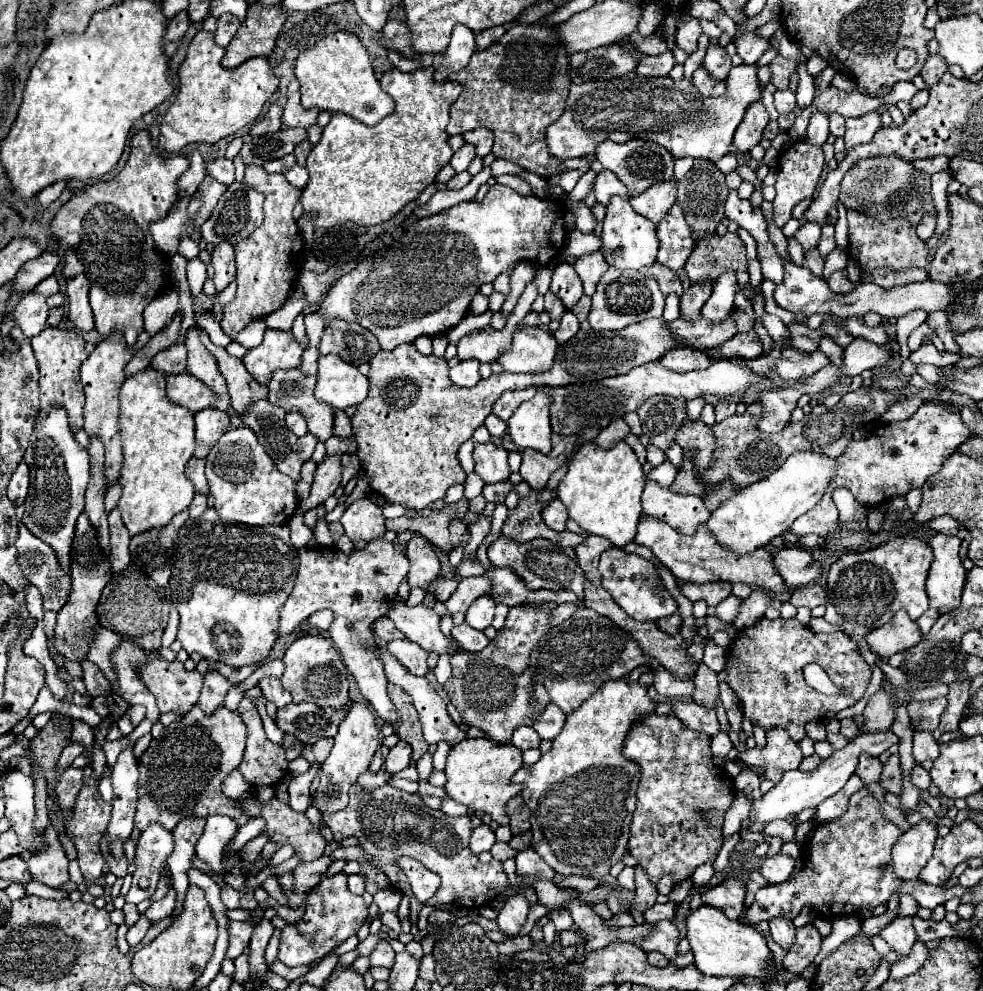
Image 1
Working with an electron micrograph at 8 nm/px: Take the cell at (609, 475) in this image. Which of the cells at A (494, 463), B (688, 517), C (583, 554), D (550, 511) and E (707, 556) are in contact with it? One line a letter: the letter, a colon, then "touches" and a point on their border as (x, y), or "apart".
A: apart
B: touches (641, 495)
C: touches (602, 536)
D: touches (563, 504)
E: touches (636, 527)

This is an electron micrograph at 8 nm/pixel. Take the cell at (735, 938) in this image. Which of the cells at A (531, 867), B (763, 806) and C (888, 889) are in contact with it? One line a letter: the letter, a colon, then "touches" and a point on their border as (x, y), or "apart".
A: apart
B: apart
C: touches (746, 923)

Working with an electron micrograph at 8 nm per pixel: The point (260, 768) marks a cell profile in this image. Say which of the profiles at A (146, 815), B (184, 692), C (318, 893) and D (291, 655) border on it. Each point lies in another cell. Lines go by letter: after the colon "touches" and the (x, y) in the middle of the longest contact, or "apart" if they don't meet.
A: touches (245, 739)
B: apart
C: apart
D: apart

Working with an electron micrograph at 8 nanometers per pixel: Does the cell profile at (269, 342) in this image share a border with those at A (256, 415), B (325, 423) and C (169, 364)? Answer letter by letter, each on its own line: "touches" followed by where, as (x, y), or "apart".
A: apart
B: touches (278, 370)
C: apart

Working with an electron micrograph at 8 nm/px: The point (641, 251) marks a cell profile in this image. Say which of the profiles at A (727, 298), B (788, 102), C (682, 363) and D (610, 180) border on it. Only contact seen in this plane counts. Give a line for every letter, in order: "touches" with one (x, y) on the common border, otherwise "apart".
A: apart
B: apart
C: apart
D: touches (615, 195)

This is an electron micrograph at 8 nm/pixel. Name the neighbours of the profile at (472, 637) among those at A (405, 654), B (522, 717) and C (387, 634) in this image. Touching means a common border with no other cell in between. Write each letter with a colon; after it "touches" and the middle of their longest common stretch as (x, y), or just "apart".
A: apart
B: touches (474, 651)
C: apart

